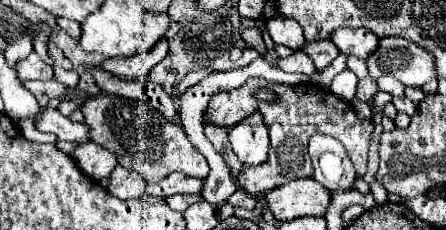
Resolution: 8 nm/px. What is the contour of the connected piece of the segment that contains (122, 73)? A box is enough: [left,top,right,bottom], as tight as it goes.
[101,37,167,79]

